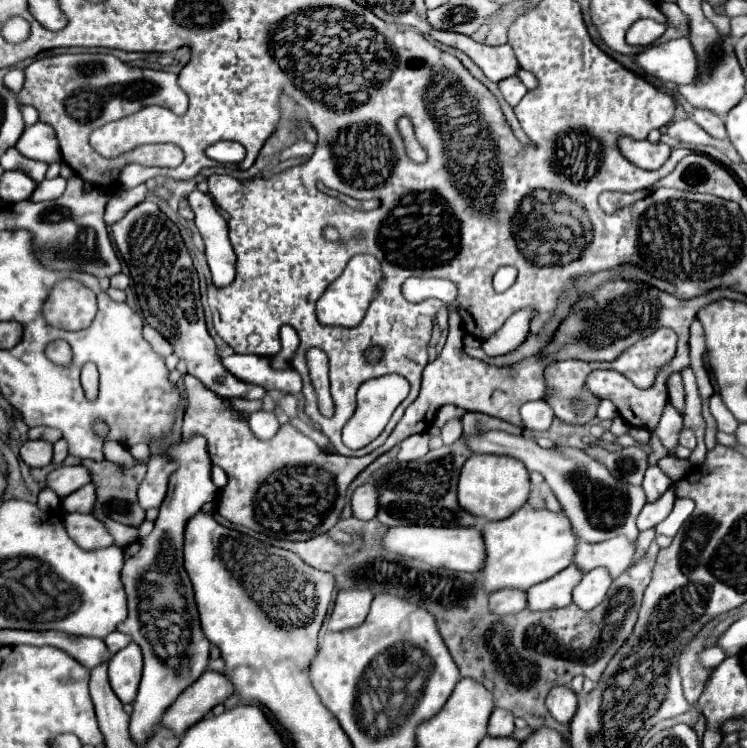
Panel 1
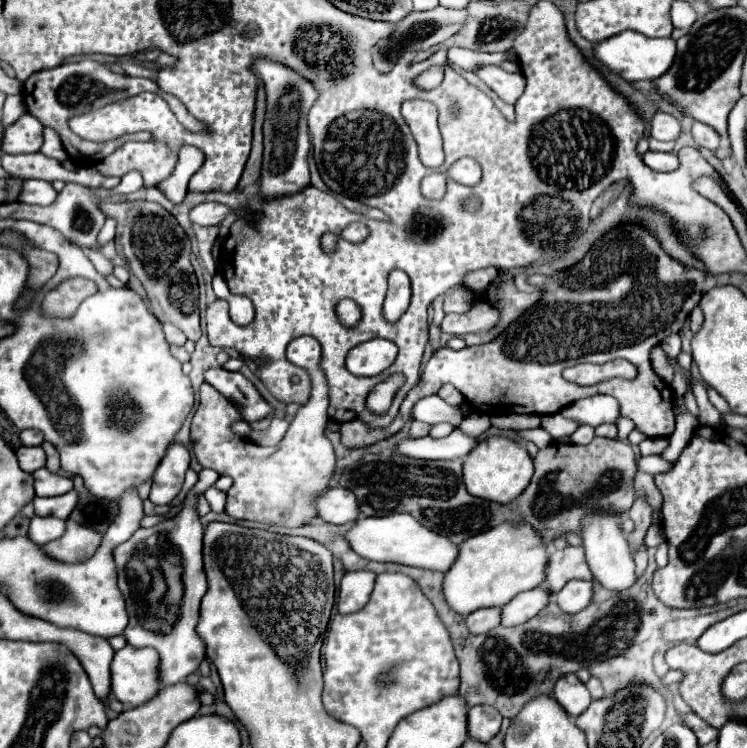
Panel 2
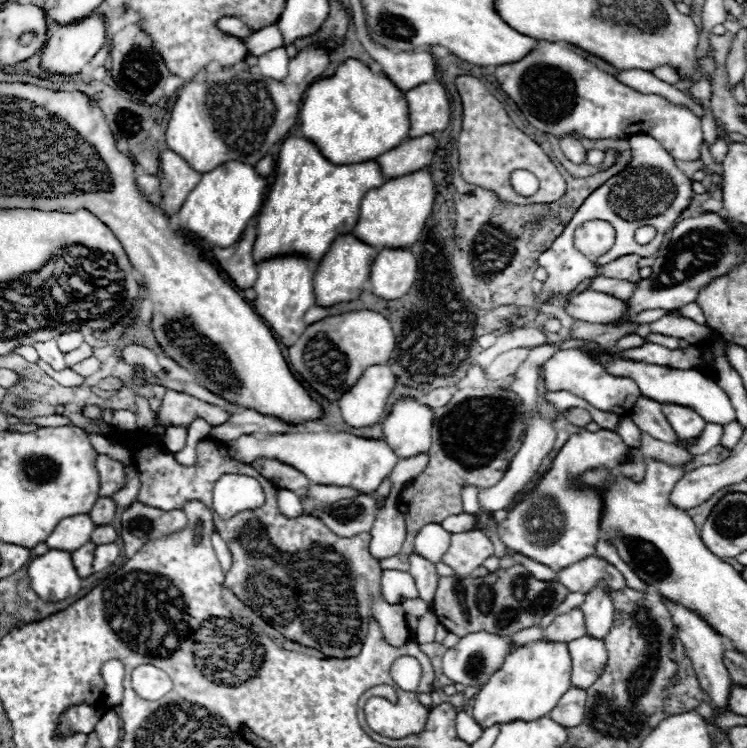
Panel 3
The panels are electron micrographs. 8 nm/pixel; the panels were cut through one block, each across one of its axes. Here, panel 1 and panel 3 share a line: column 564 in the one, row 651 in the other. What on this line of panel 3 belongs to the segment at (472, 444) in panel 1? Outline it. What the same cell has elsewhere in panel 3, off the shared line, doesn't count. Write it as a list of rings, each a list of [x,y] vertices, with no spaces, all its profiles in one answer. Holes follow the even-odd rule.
[[[472,632],[462,636],[454,648],[446,650],[442,658],[442,670],[452,682],[482,688],[488,682],[488,678],[502,668],[506,656],[512,652],[514,652],[514,646],[508,642],[508,638],[498,634],[488,634],[488,632]]]

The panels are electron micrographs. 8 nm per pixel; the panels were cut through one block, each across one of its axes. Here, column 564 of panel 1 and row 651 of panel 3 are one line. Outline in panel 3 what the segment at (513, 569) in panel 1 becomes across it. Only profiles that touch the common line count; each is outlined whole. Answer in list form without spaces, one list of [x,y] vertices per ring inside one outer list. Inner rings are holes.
[[[538,640],[512,652],[504,660],[504,666],[496,674],[492,674],[492,678],[474,696],[472,716],[478,722],[478,726],[484,730],[494,724],[508,724],[514,720],[532,722],[540,716],[550,714],[550,710],[556,706],[562,694],[570,688],[572,662],[566,648],[568,644],[564,642]]]

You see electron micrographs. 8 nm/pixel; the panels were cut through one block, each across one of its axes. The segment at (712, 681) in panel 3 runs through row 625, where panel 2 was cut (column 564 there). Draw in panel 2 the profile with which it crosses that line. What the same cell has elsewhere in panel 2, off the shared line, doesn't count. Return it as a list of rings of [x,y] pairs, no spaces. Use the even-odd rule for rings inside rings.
[[[564,674],[558,678],[554,686],[554,698],[572,718],[580,716],[584,708],[588,708],[592,702],[592,696],[586,684],[576,674]]]

